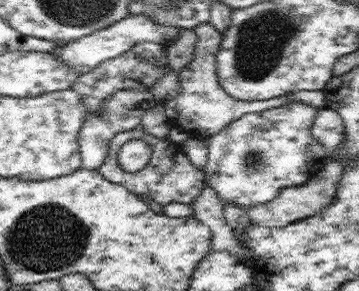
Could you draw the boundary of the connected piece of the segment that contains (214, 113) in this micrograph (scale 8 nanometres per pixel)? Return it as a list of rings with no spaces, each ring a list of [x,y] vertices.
[[[209,21],[197,25],[194,31],[198,36],[194,58],[192,58],[192,62],[184,70],[180,70],[180,72],[174,74],[178,83],[180,83],[181,91],[172,99],[168,99],[168,103],[164,105],[166,116],[173,123],[178,121],[196,134],[196,136],[210,137],[222,131],[224,127],[230,125],[233,121],[244,117],[246,113],[262,112],[271,108],[284,106],[284,104],[292,104],[292,102],[302,102],[302,104],[308,104],[316,108],[316,110],[320,110],[326,106],[323,90],[300,90],[299,92],[267,100],[236,101],[231,95],[225,92],[224,88],[220,87],[218,81],[216,57],[223,41],[223,35]]]

